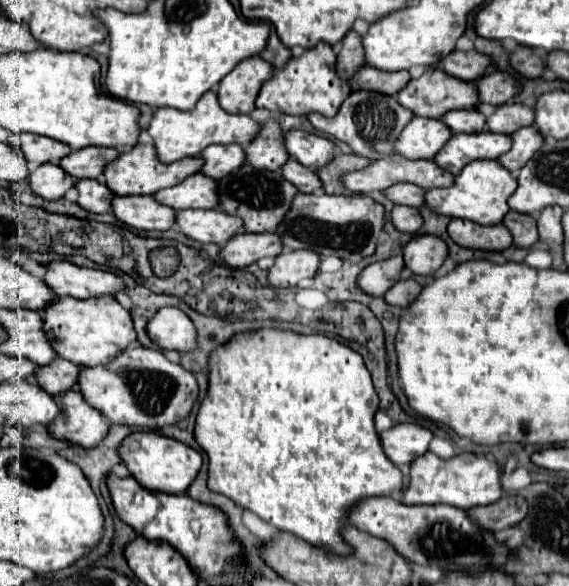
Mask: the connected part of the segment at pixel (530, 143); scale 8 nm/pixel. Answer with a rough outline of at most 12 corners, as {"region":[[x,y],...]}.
{"region":[[534,125],[518,129],[500,163],[518,173],[542,149]]}

